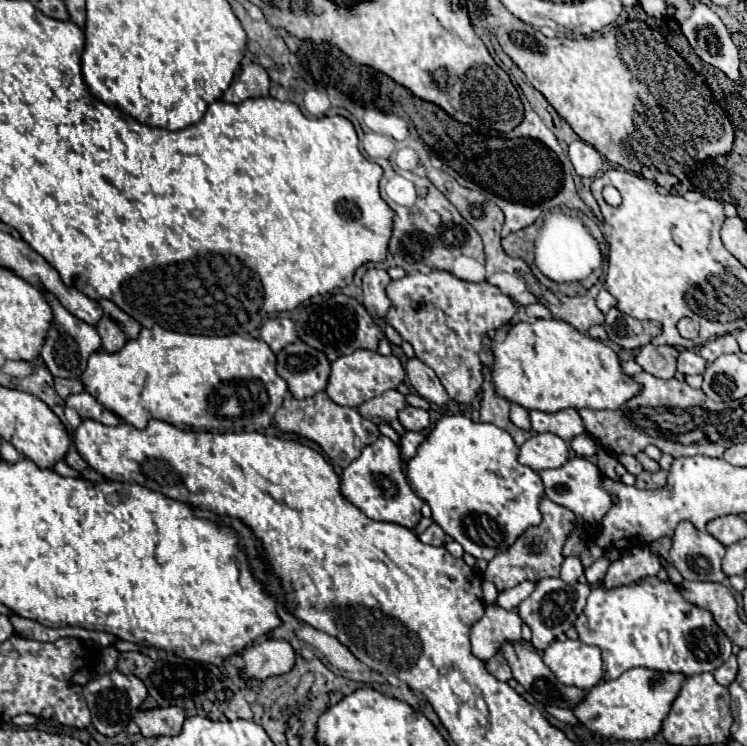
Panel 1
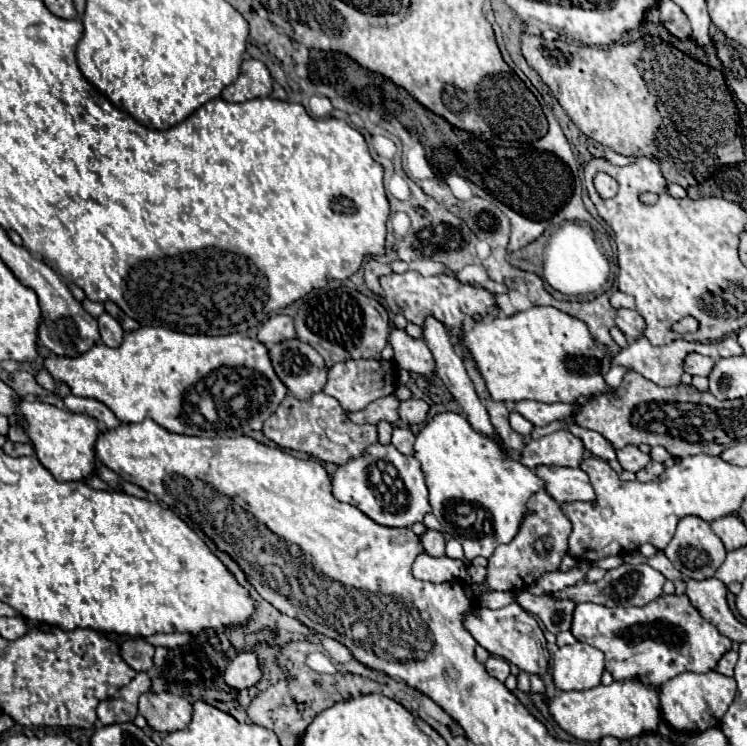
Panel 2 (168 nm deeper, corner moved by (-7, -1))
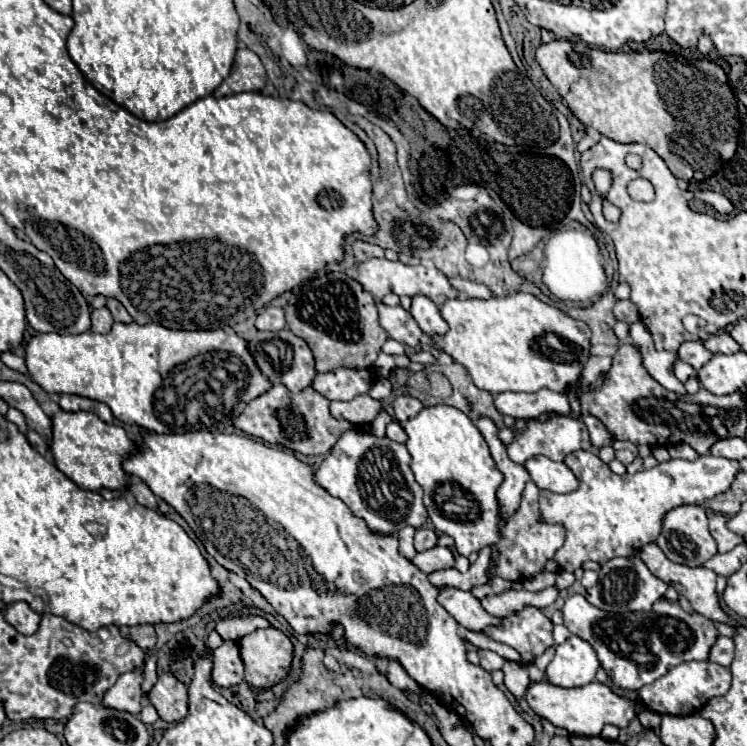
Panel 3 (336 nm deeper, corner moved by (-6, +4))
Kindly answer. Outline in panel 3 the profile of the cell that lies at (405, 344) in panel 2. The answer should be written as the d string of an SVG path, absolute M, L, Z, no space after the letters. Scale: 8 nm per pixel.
M378 303L378 315L380 315L380 325L388 333L388 337L406 343L406 345L420 345L422 331L418 323L412 319L410 311L406 311L402 305L390 307L384 303Z

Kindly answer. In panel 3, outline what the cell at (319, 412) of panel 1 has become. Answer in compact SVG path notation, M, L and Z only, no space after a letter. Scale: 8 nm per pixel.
M274 383L264 395L252 399L252 403L248 403L248 407L244 407L244 411L232 421L232 425L252 437L272 445L282 445L302 455L326 455L344 431L356 429L356 425L344 419L334 419L328 411L328 405L330 401L312 387L292 393L282 383Z

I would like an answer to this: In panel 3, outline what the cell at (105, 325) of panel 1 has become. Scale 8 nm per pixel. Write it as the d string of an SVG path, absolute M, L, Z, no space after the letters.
M106 307L92 311L92 331L94 333L108 333L112 323L114 323L114 319Z

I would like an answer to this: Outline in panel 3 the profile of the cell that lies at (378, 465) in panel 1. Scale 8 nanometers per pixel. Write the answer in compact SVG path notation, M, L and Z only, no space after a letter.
M346 431L320 463L314 479L332 497L342 499L352 515L360 517L376 535L396 535L406 525L418 529L428 519L422 503L422 487L416 483L410 469L408 449L388 437Z

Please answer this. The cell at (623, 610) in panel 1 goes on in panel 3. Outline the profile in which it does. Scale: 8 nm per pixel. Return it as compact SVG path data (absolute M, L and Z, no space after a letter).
M572 595L566 599L562 613L564 625L594 647L600 665L604 665L612 681L612 687L624 691L636 691L684 661L706 661L708 651L718 637L718 631L708 617L698 613L690 615L678 603L668 599L656 601L650 611L612 615L590 605L586 597Z

